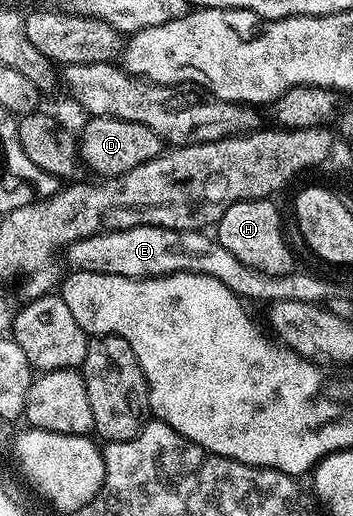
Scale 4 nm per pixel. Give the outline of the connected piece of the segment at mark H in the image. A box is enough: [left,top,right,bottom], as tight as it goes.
[215,199,294,275]

